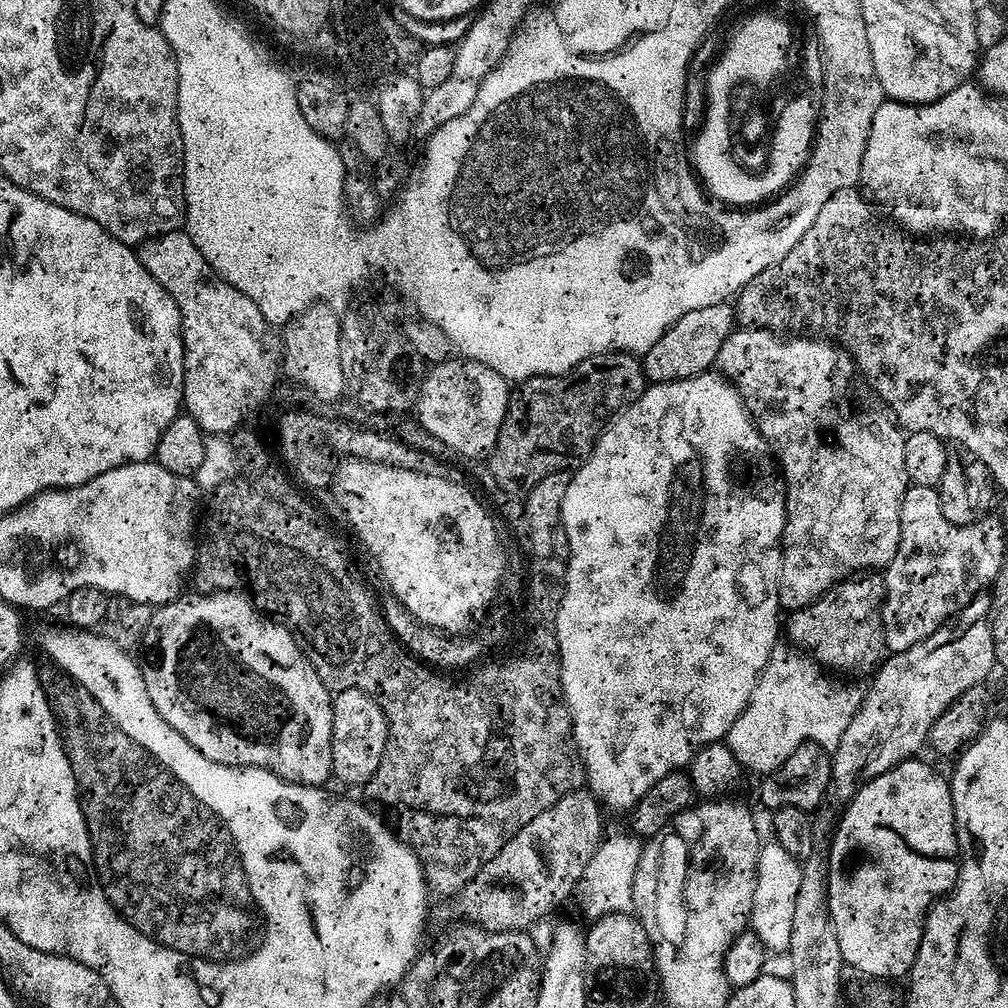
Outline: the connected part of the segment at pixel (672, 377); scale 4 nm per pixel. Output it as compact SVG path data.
M725 302L714 306L702 306L702 310L690 310L690 314L682 314L650 346L648 352L643 353L645 381L654 384L669 384L679 380L689 380L709 371L718 358L718 350L722 350L722 342L734 331L734 308Z

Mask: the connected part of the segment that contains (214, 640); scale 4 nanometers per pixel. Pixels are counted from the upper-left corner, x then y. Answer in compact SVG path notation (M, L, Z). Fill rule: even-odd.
M196 592L187 596L181 595L179 598L172 600L168 604L161 604L155 609L156 612L148 620L148 629L144 632L144 648L148 651L148 665L143 665L144 681L146 682L146 690L152 699L152 705L158 710L161 717L171 728L178 730L182 734L182 738L186 738L186 742L190 742L190 746L194 746L206 758L210 758L219 764L229 764L235 768L267 768L269 772L273 772L279 776L281 780L289 780L291 784L306 784L309 786L327 785L327 780L332 776L332 696L328 691L328 687L322 682L322 678L318 678L318 674L314 670L314 666L304 655L304 649L300 647L297 637L283 623L275 624L275 619L269 618L267 615L261 614L256 605L252 603L247 595L235 592Z

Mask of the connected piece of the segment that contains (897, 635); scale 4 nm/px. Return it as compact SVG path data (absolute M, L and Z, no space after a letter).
M909 486L906 494L902 498L902 514L900 515L900 541L898 542L898 550L894 554L894 558L888 563L886 571L883 573L884 578L884 646L889 653L901 652L902 650L910 650L910 646L914 646L918 642L922 642L930 634L934 634L940 628L945 627L953 619L955 612L960 612L980 591L991 589L996 575L1000 573L1000 568L1006 562L1004 556L1004 535L1006 529L995 515L985 515L983 518L974 521L973 524L955 524L946 518L946 514L942 514L942 506L940 505L940 494L936 488L927 488L926 486Z

